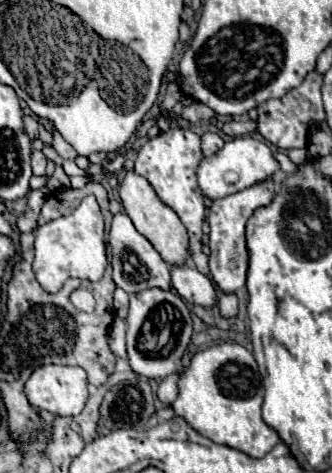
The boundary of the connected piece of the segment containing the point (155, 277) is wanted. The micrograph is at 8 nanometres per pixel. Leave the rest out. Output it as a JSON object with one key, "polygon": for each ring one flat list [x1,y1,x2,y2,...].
{"polygon":[[115,214,111,232,109,232,109,244,113,246,113,280,119,288,123,288,127,294,137,294,147,288,161,288,171,290,171,274,167,262,159,256,159,252,151,246,151,242,137,232,131,218,127,214]]}

